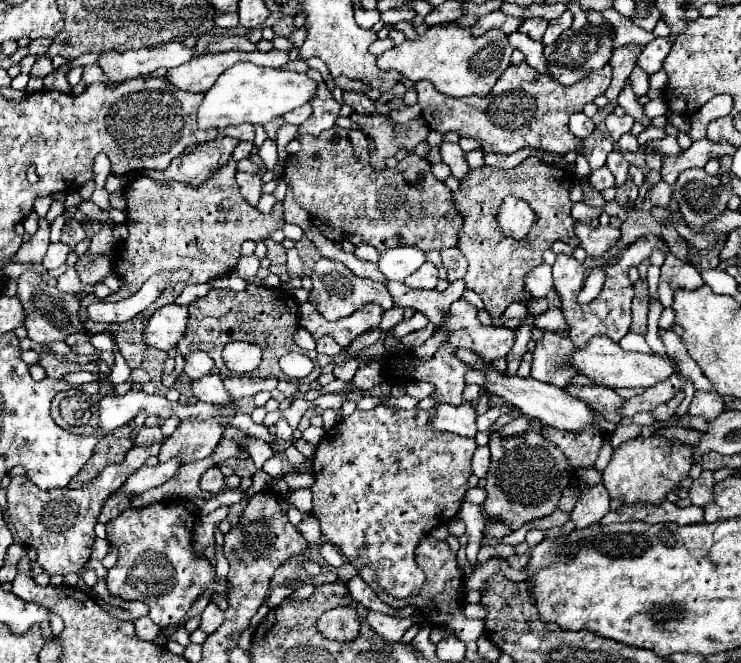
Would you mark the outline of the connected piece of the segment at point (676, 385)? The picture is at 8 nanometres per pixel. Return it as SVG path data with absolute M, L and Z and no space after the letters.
M670 375L670 379L654 385L654 387L648 387L642 395L636 395L636 397L630 397L626 399L624 407L618 411L620 417L632 417L640 411L652 411L654 407L670 401L678 391L682 391L684 387L684 381L682 377L678 375Z

